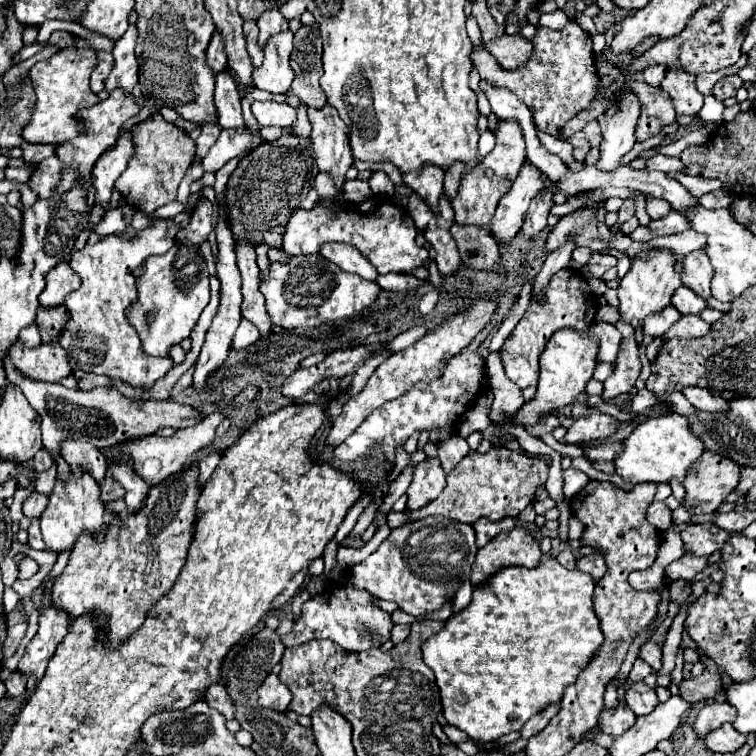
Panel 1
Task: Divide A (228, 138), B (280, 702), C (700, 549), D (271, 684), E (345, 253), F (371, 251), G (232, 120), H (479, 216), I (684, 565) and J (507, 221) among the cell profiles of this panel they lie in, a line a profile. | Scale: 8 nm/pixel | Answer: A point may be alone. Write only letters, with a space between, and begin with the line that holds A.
A
B D
C
E
F
G
H
I
J

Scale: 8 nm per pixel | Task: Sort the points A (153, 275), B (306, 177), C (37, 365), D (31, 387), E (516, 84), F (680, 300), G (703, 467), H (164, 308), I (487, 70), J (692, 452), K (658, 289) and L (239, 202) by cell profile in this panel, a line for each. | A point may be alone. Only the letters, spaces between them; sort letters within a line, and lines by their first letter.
A H
B L
C
D
E I
F
G
J
K

